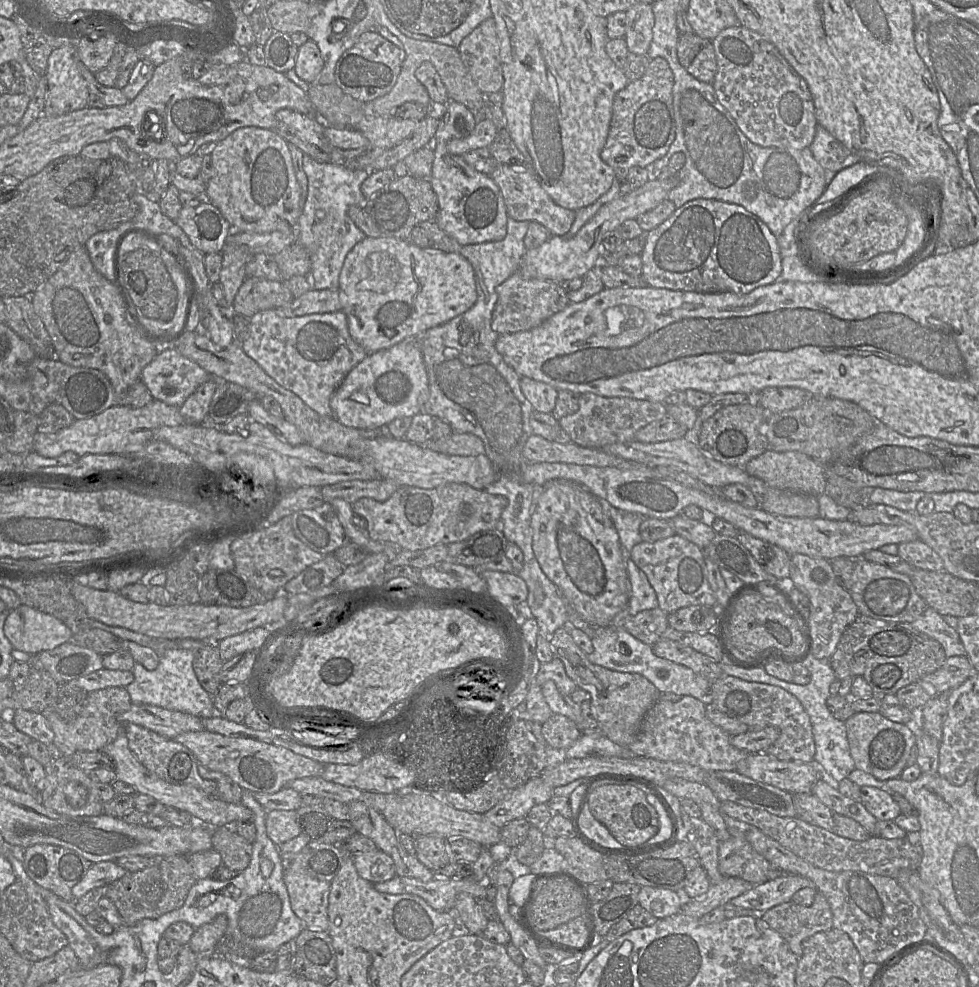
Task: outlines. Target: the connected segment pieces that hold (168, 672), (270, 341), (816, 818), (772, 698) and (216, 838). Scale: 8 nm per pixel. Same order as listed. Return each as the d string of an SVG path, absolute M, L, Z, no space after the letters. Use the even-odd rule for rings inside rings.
M175 648L160 654L158 666L154 670L146 669L135 662L132 673L133 681L126 687L131 703L135 705L154 705L170 711L180 711L190 715L207 719L216 712L211 696L200 685L193 669L195 652L192 650Z
M275 310L260 311L250 318L250 334L240 343L240 347L278 384L294 393L307 406L324 417L333 417L330 407L332 394L347 374L368 355L368 352L351 337L347 316L343 311L298 317L280 316Z
M812 793L793 794L793 803L799 819L831 831L834 813Z
M723 675L711 683L709 703L727 717L747 725L749 730L776 727L779 736L766 751L772 756L785 761L813 763L815 744L809 716L799 700L781 687Z
M232 826L212 829L211 839L212 849L221 855L223 865L237 872L248 867L253 844L236 833Z

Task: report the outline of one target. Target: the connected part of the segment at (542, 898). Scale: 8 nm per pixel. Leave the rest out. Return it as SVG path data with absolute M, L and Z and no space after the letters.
M567 878L540 880L526 910L527 923L535 930L550 932L580 916L583 899L577 885Z

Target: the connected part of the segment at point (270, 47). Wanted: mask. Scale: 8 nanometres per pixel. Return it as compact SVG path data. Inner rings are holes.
M274 30L263 46L266 66L283 74L294 69L298 48L293 43L290 34Z

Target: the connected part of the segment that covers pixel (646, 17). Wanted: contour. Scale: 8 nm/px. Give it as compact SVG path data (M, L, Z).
M637 3L626 10L627 30L625 39L632 54L647 53L653 37L654 15L651 4Z

